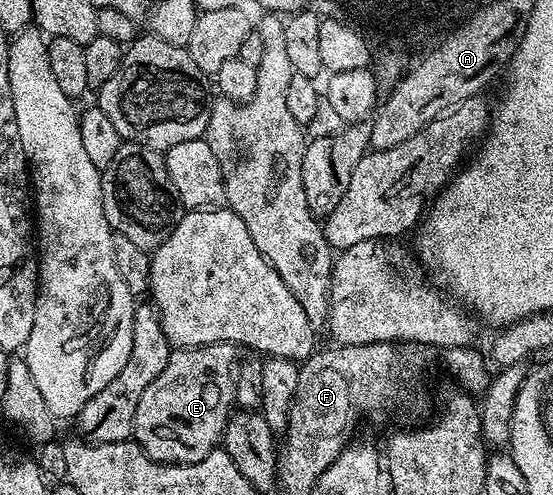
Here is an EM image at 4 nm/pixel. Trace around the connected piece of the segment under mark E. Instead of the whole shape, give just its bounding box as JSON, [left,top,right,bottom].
[133,342,238,465]

